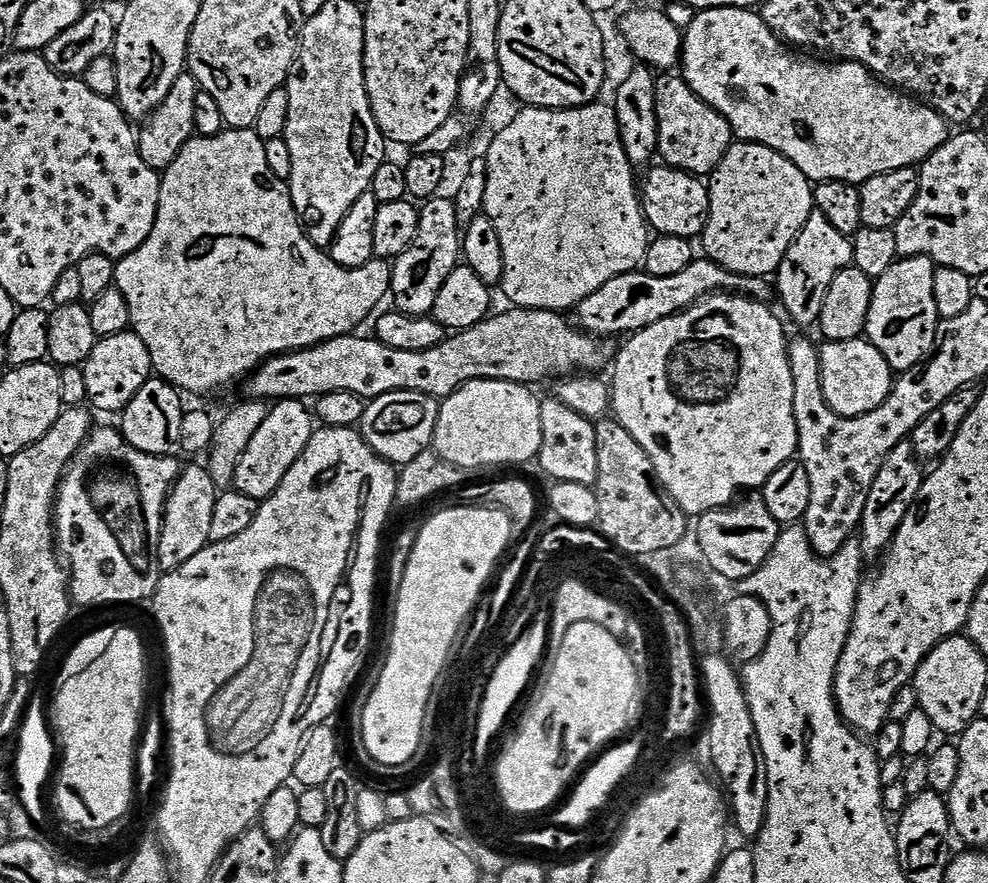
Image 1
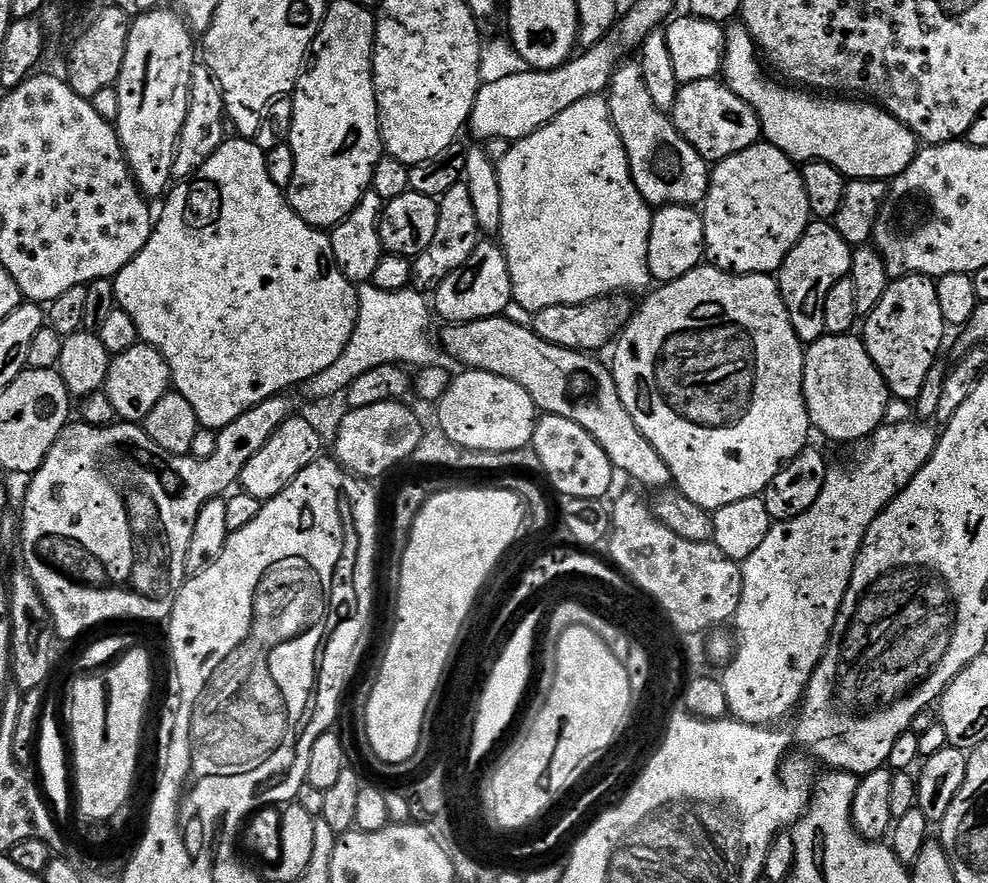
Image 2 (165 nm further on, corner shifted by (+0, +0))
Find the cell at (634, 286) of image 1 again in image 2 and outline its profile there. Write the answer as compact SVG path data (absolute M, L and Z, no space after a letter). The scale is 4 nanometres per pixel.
M624 294L603 296L591 300L588 304L563 304L562 306L546 306L546 310L535 313L531 317L530 327L536 331L538 338L544 338L554 346L562 346L579 352L595 353L595 348L604 348L617 339L624 325L632 319L634 304Z

